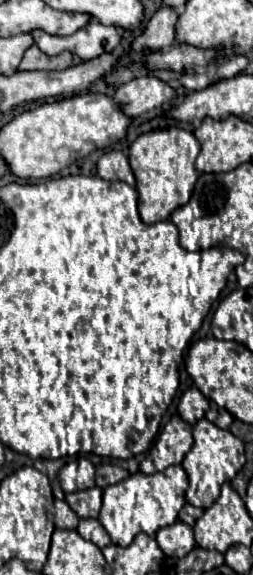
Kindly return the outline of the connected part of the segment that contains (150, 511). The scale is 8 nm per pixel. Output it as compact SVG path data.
M182 465L170 466L154 475L144 475L138 471L128 479L116 485L108 485L108 489L104 489L102 509L98 519L106 527L114 545L128 547L134 541L136 533L142 531L154 537L158 529L178 521L178 511L186 503L185 492L188 486L188 477Z

